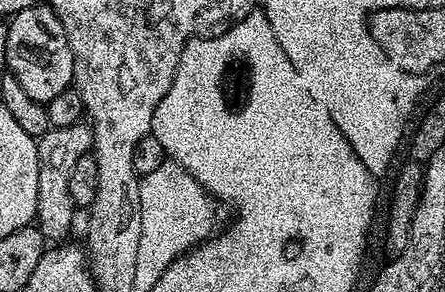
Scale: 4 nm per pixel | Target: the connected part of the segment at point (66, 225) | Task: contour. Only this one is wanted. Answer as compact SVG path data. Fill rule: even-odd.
M85 120L72 123L72 127L50 128L38 143L38 215L36 228L50 243L67 240L70 228L74 225L76 206L68 191L68 175L76 167L76 159L87 156L94 148L94 132Z

